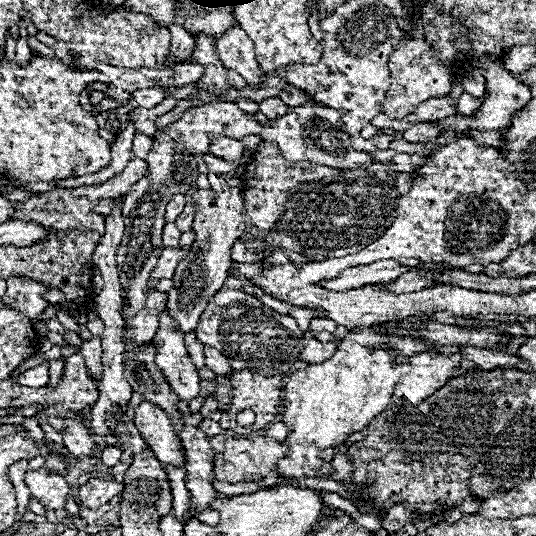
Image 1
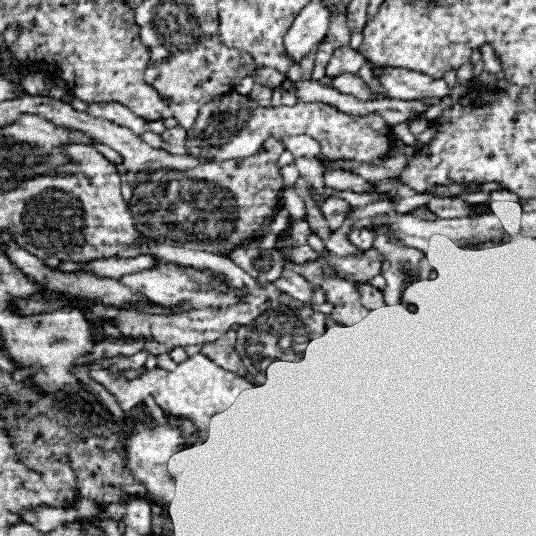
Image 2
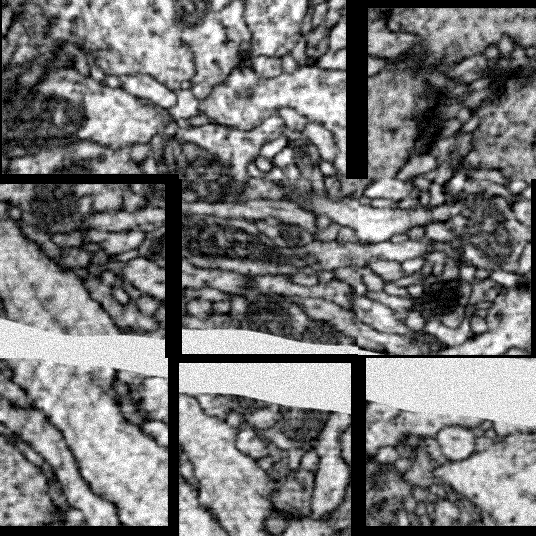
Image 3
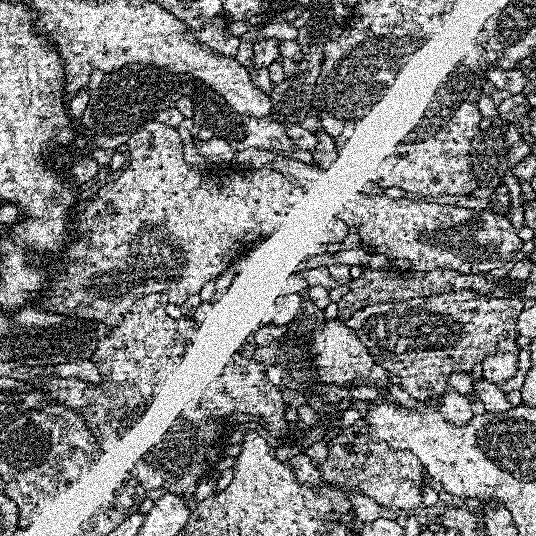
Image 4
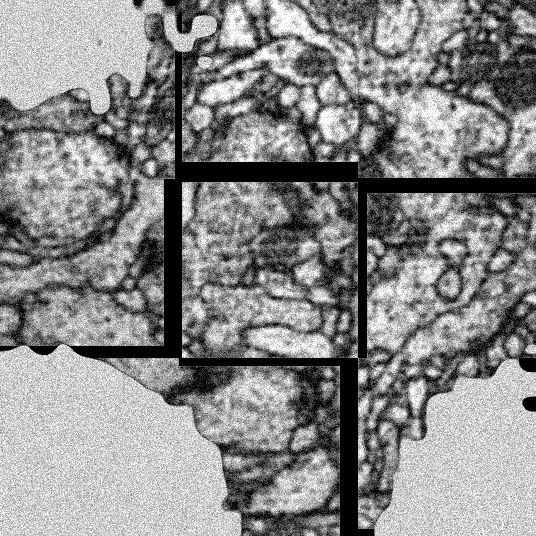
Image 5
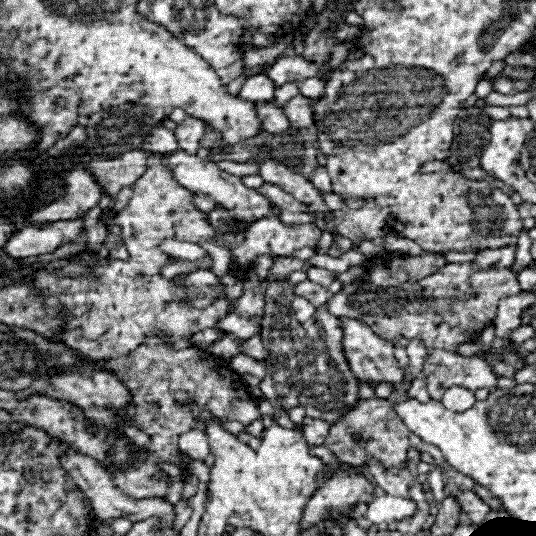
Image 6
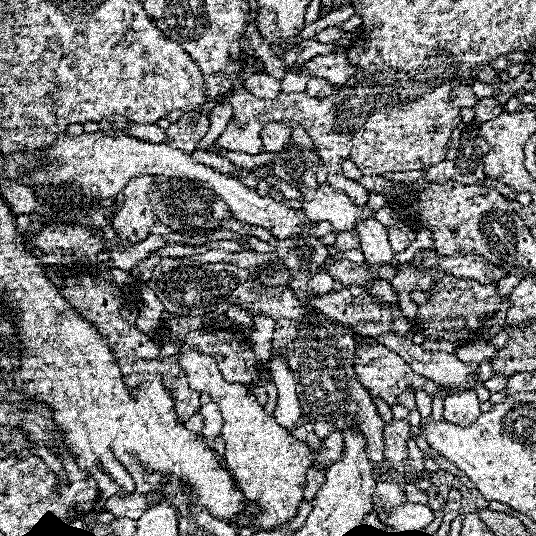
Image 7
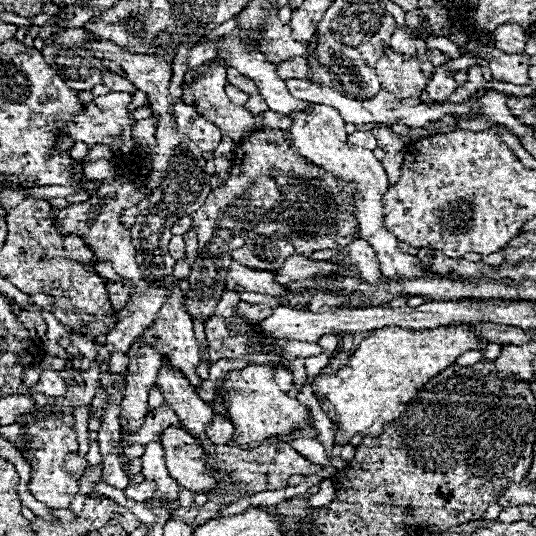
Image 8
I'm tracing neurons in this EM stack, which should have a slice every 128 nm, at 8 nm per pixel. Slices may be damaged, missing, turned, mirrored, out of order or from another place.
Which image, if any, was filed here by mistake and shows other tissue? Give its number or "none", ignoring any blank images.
none

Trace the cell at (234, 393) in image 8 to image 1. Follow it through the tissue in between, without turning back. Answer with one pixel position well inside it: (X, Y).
(249, 391)

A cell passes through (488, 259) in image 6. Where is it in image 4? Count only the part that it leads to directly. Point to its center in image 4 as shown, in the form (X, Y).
(521, 270)

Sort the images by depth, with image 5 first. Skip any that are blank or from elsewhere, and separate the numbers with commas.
5, 8, 1, 2, 3, 7, 6, 4

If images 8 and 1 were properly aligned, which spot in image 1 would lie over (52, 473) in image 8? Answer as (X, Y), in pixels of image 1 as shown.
(41, 462)

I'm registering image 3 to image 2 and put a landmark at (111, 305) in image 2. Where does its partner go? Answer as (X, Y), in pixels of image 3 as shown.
(114, 280)

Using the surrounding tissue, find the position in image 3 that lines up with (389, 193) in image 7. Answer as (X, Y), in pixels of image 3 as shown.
(373, 193)

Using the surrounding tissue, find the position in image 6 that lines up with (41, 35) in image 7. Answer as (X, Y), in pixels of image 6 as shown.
(44, 37)

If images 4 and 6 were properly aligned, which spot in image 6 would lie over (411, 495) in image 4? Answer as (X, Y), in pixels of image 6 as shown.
(405, 467)

